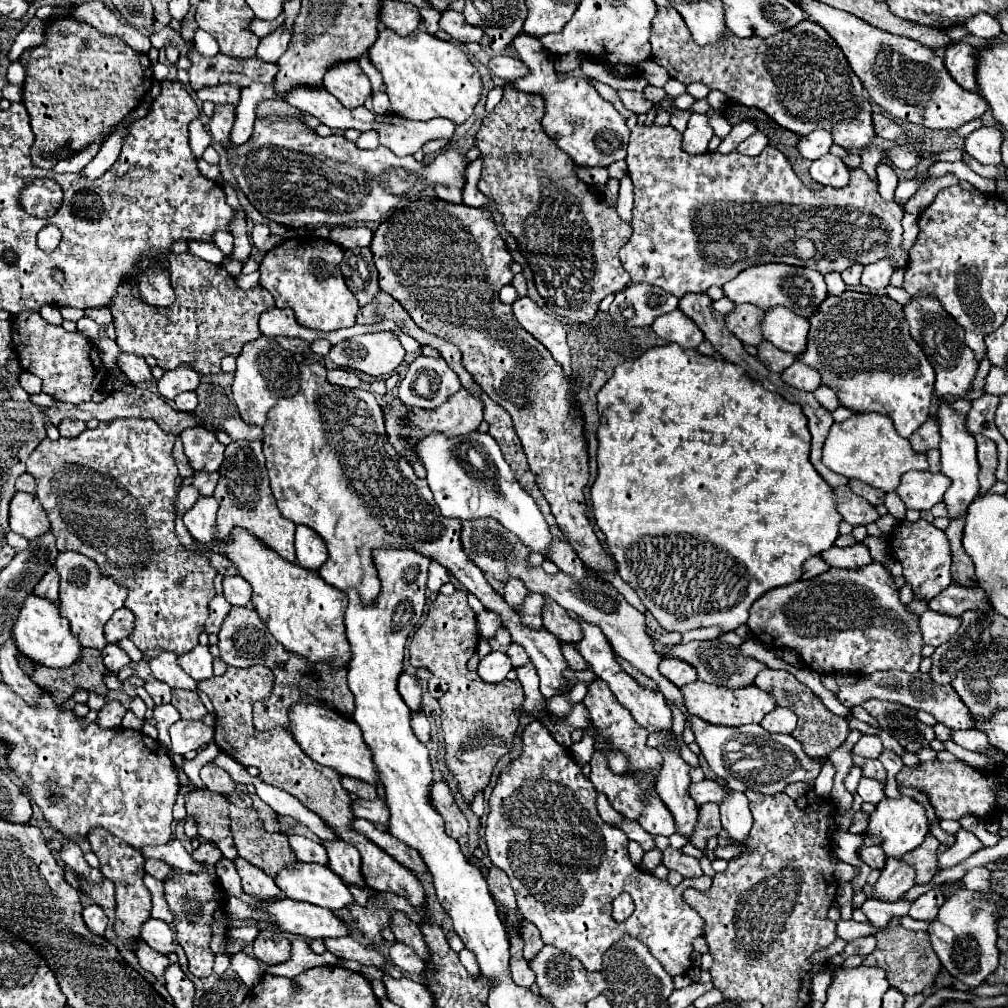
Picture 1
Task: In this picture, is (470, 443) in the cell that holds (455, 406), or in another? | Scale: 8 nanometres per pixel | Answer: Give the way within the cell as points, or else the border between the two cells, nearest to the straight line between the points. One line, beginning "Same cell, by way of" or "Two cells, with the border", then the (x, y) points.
Two cells, with the border (425, 478), (425, 467), (414, 451), (416, 445), (423, 438), (436, 433), (452, 438), (477, 431)

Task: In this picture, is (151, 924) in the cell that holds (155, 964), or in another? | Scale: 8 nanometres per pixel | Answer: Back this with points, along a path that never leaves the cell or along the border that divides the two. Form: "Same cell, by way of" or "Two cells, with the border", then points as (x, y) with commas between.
Two cells, with the border (141, 939), (145, 941), (145, 944), (148, 944), (153, 950), (155, 950), (155, 952), (158, 952), (159, 954), (164, 954), (167, 957)

